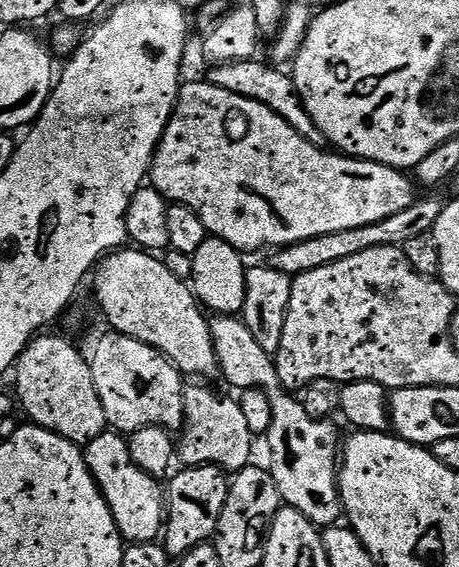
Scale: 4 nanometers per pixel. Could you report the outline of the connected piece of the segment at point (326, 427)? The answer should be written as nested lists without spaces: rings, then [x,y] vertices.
[[[210,317],[209,331],[215,344],[220,377],[225,377],[229,382],[237,382],[238,391],[260,388],[269,397],[273,422],[267,433],[270,462],[268,465],[281,493],[282,503],[303,512],[303,516],[307,516],[307,520],[311,520],[319,528],[338,525],[343,507],[337,489],[337,430],[332,426],[332,421],[313,417],[300,401],[297,403],[293,399],[294,395],[287,392],[279,380],[276,361],[251,336],[247,324],[240,317]]]

